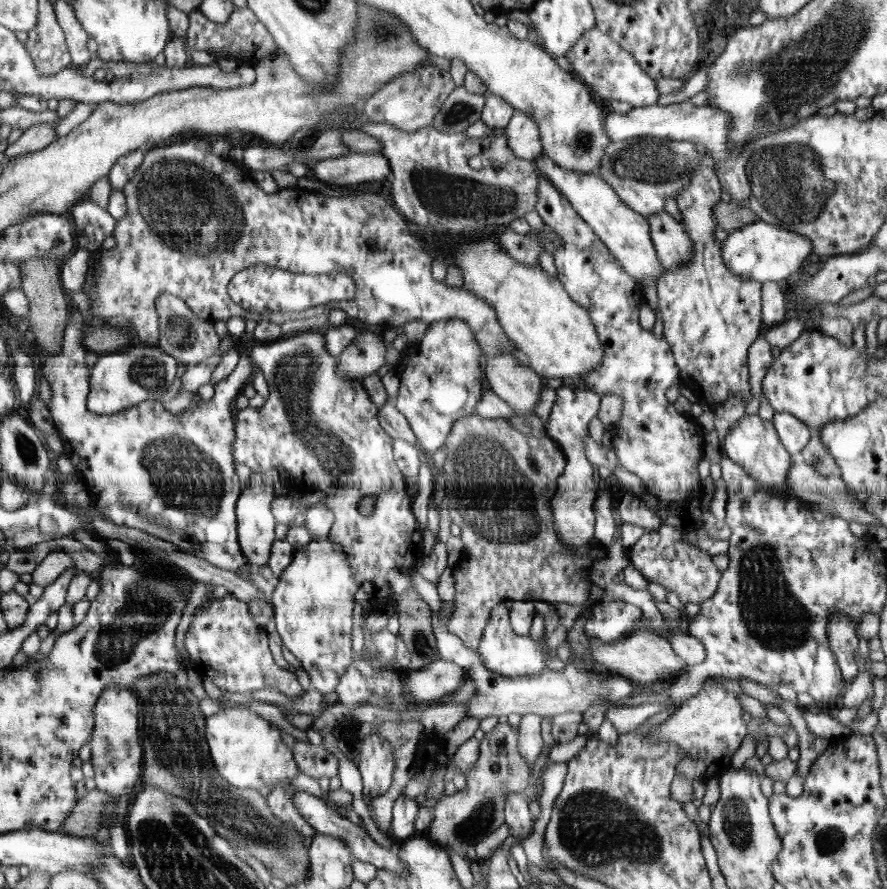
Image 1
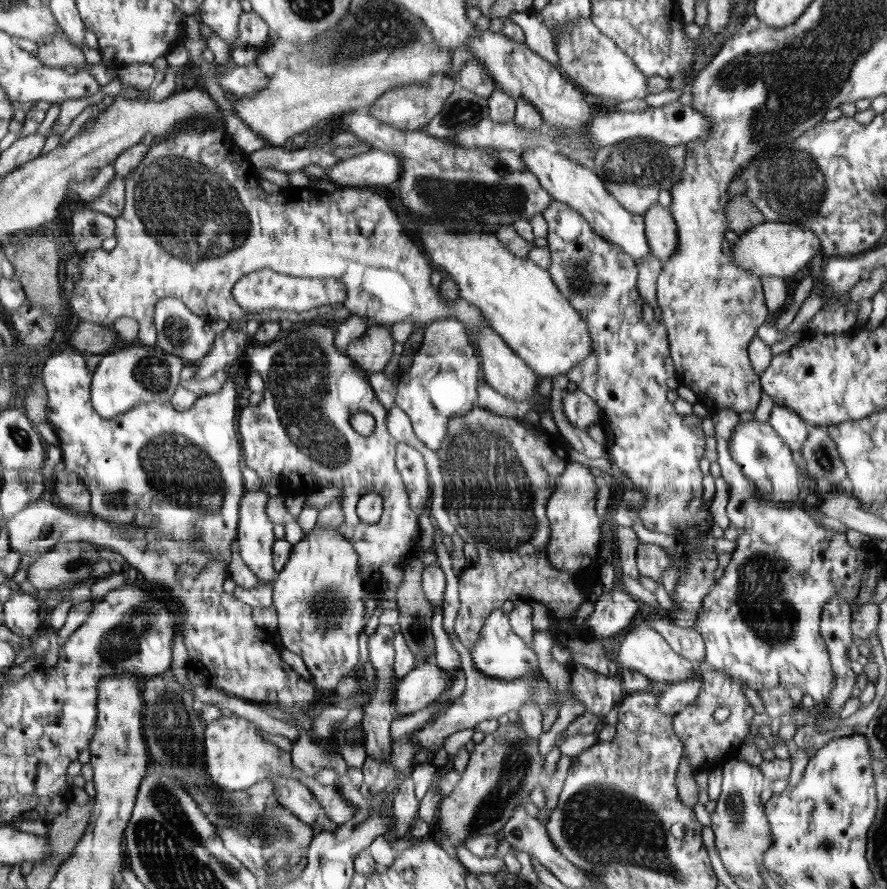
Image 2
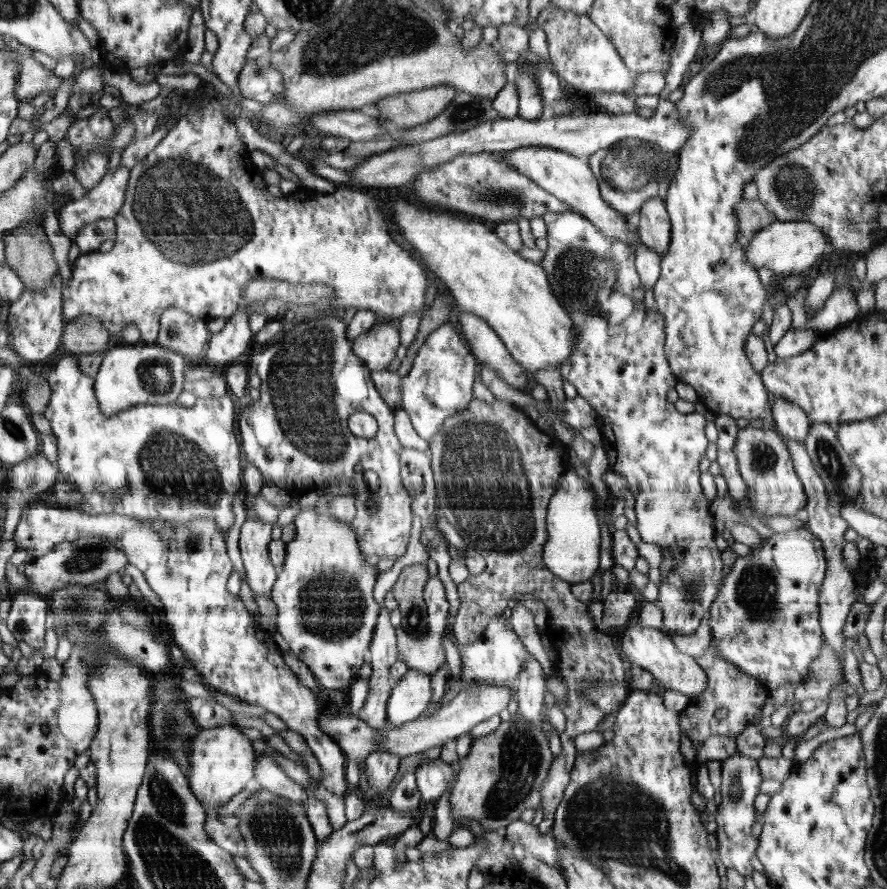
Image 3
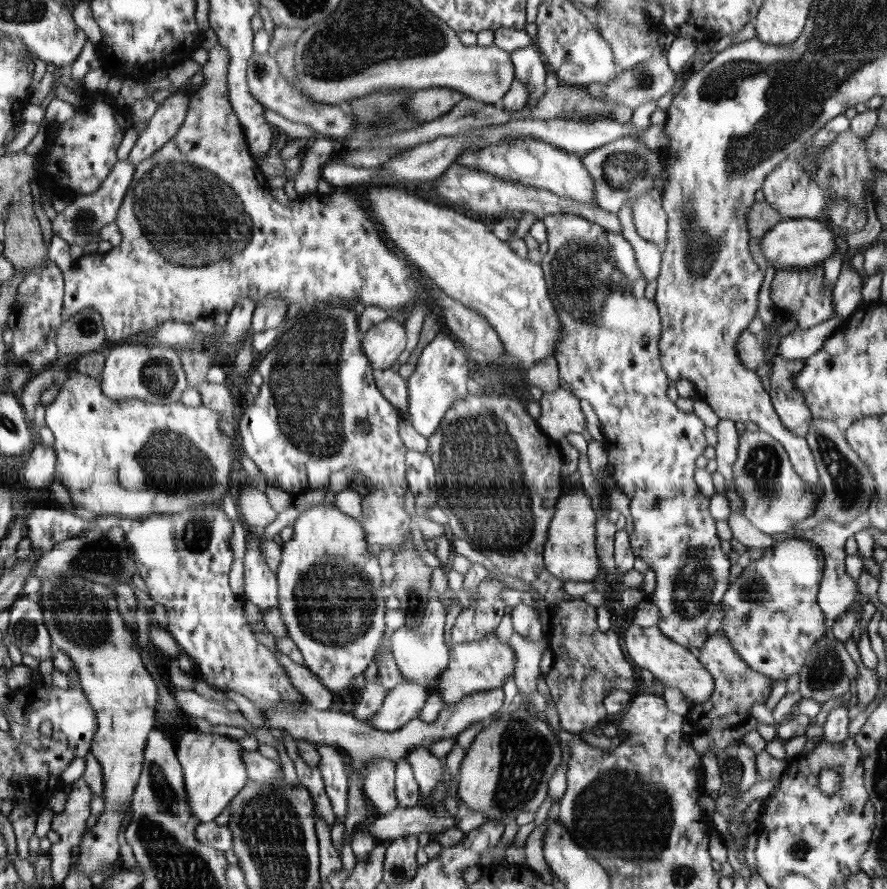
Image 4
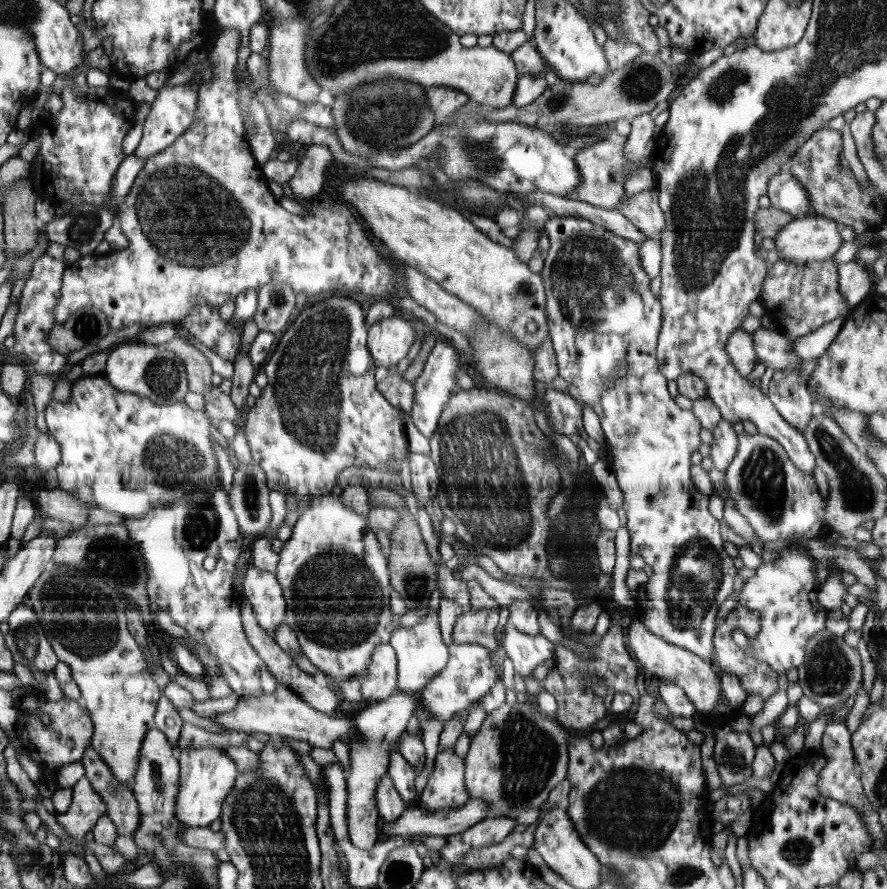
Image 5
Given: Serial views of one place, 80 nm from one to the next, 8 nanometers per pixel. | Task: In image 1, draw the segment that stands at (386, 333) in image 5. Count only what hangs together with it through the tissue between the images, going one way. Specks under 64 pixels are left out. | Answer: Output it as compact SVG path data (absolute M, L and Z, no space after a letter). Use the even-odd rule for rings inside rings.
M375 331L358 332L354 340L337 356L338 373L347 378L374 374L386 362L386 344Z

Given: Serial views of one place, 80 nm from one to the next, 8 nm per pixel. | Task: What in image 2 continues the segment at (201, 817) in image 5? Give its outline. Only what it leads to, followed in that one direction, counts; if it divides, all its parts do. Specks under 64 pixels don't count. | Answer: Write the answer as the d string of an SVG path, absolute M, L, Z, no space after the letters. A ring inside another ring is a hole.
M240 715L222 716L208 723L207 732L204 732L204 758L207 764L207 773L209 779L220 788L230 792L244 791L250 788L252 784L268 778L269 772L281 774L282 776L292 776L293 764L291 754L284 752L273 744L270 744L262 734L258 734L259 726L250 719L245 719Z

